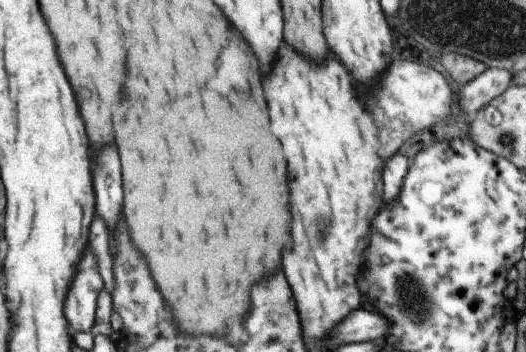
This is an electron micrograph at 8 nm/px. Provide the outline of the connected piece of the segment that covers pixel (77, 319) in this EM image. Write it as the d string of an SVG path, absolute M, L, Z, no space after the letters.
M87 250L79 270L79 278L75 280L65 300L66 318L73 331L91 333L97 322L99 296L105 289L103 278L99 274L99 262L93 250Z

